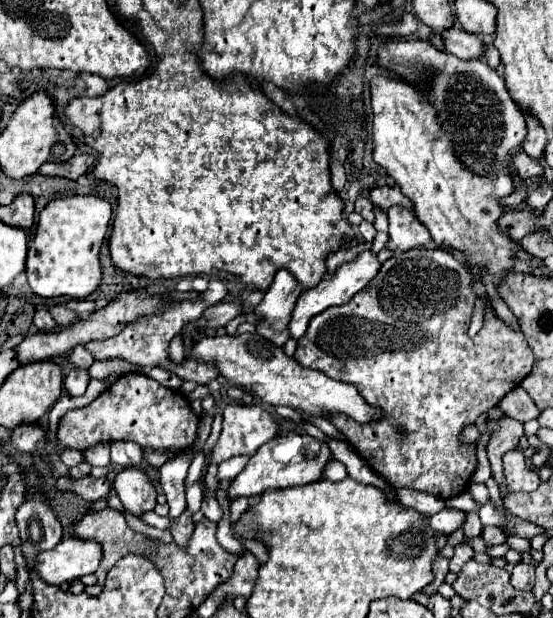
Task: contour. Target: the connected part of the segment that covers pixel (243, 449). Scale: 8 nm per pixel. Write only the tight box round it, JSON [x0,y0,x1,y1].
[211,405,281,463]

